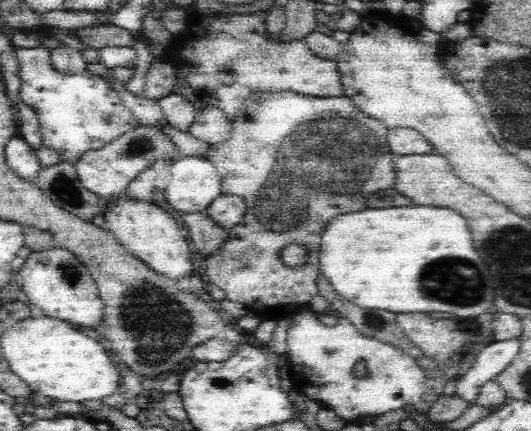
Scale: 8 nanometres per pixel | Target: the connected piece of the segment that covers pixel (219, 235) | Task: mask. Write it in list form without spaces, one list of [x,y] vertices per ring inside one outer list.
[[[206,212],[183,214],[181,217],[183,217],[183,225],[187,227],[189,243],[193,243],[197,251],[207,256],[214,254],[231,238],[231,230],[219,227]]]

